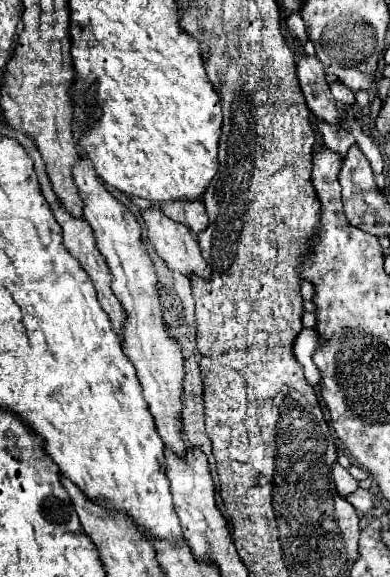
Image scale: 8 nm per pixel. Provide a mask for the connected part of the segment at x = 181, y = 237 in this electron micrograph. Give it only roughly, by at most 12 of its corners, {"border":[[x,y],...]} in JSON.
{"border":[[155,207],[149,241],[171,271],[211,279],[195,235]]}

